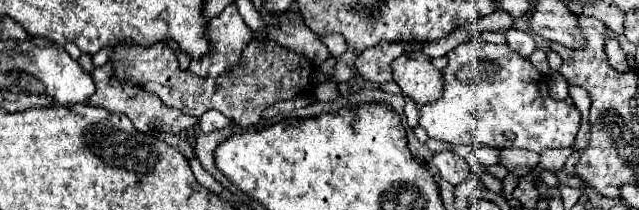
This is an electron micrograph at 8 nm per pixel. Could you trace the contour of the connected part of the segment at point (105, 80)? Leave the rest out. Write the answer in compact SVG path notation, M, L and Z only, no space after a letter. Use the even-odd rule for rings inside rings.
M107 62L105 66L101 68L95 68L91 72L93 76L93 82L95 82L95 94L87 100L89 106L101 106L109 112L121 112L125 116L129 116L129 120L133 122L133 126L145 134L151 134L151 136L165 136L165 134L179 134L181 130L189 128L189 126L197 126L197 118L191 118L179 110L173 110L173 108L167 108L155 94L149 94L145 92L143 88L139 86L131 86L129 82L119 82L115 80L113 76L113 68L111 68L111 62Z

